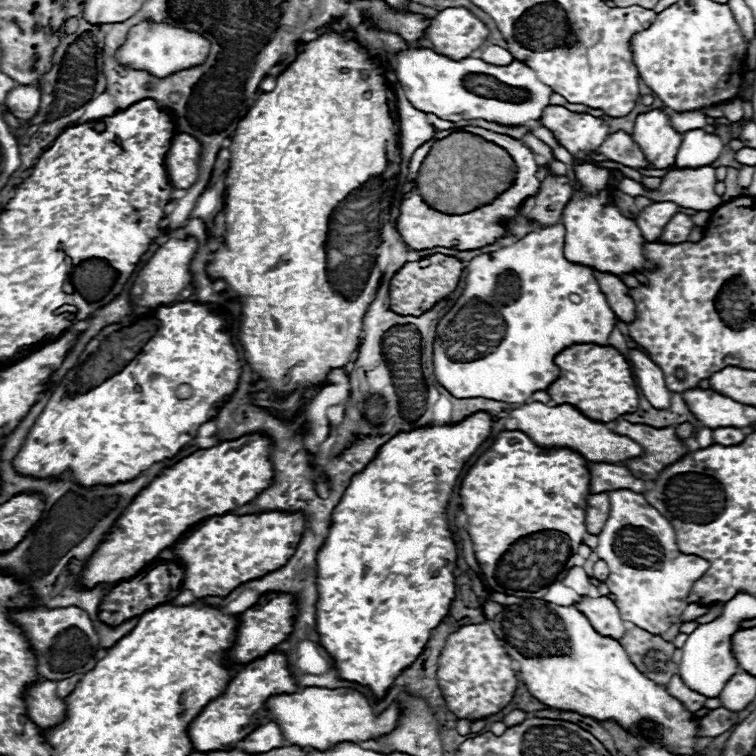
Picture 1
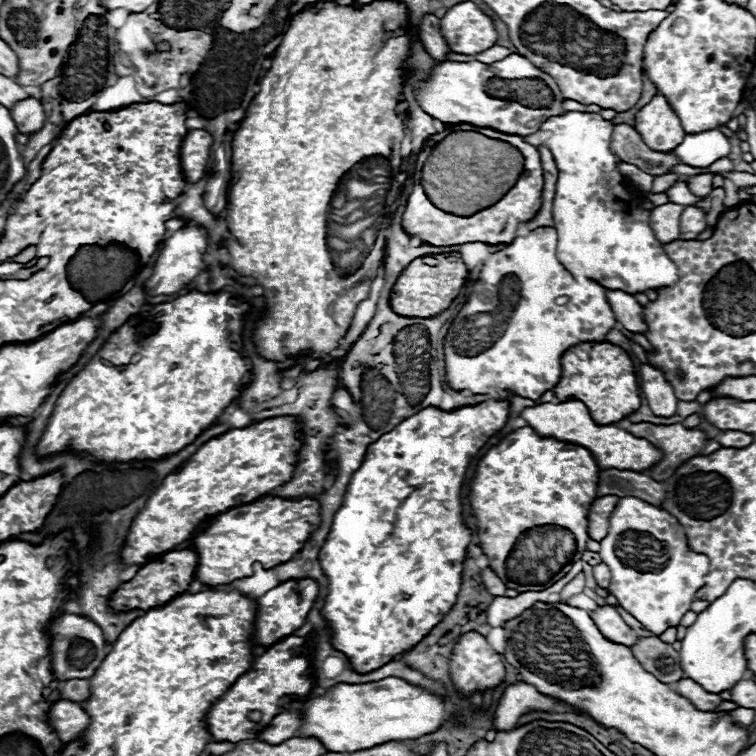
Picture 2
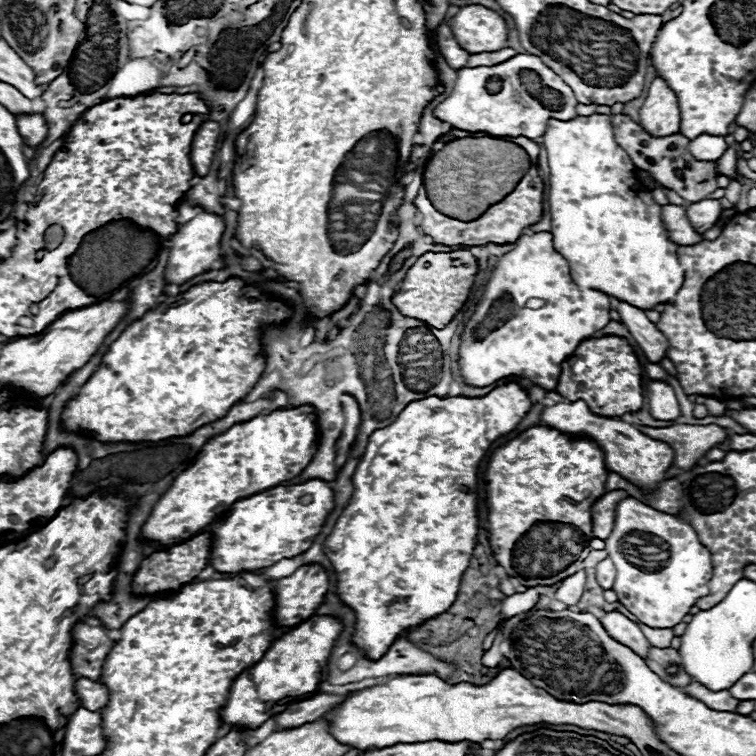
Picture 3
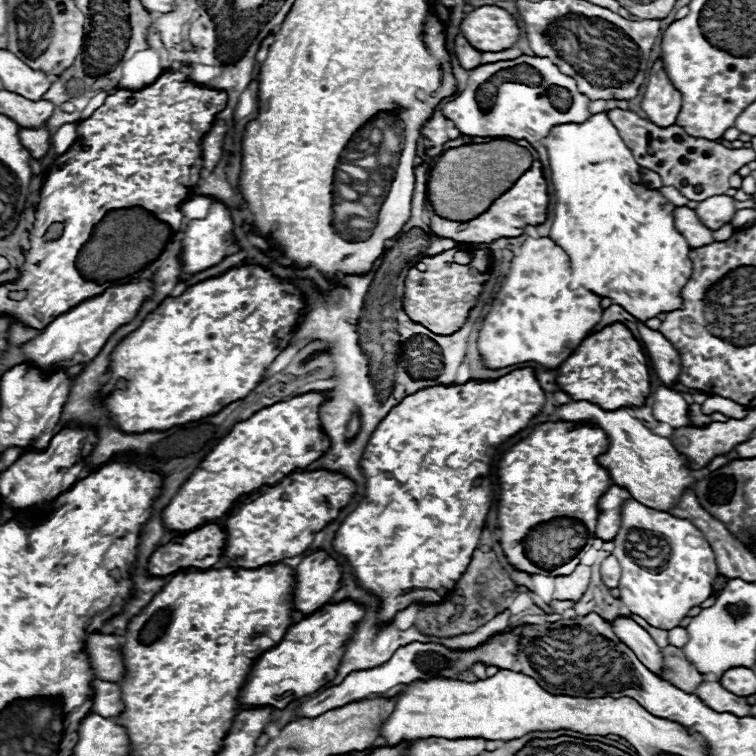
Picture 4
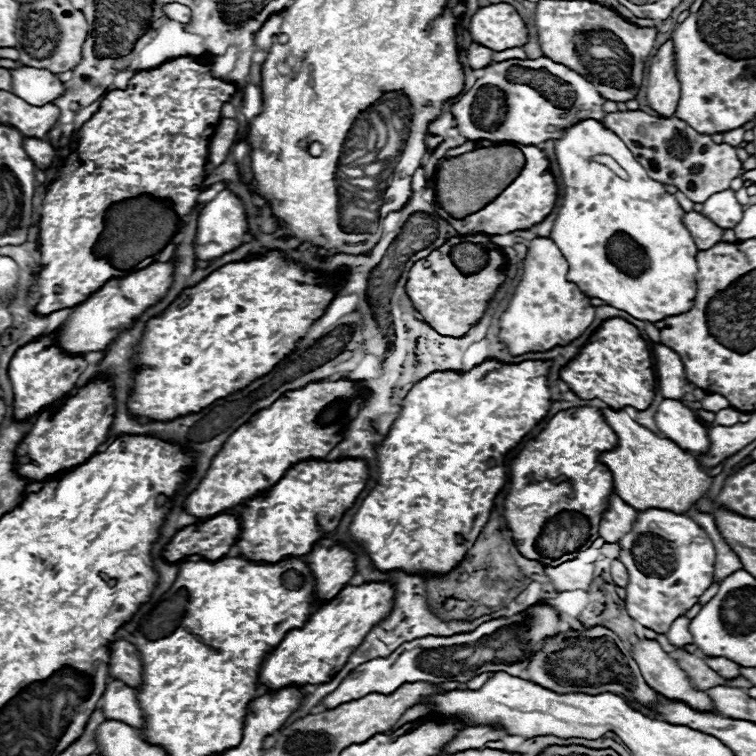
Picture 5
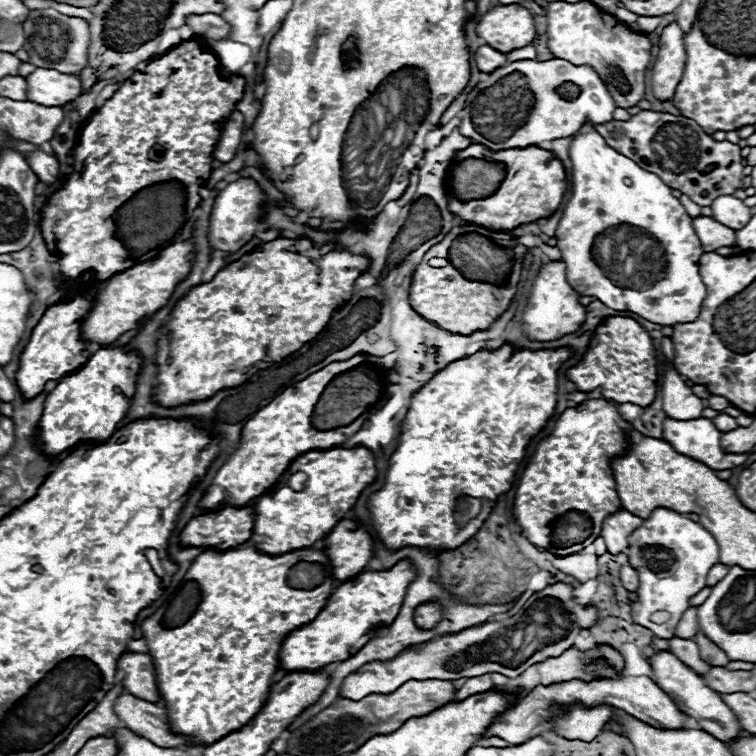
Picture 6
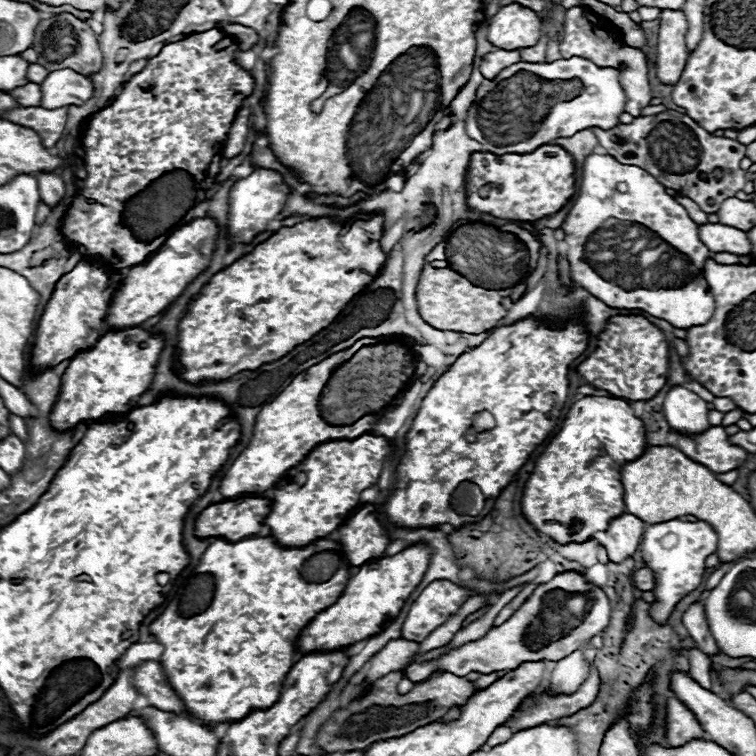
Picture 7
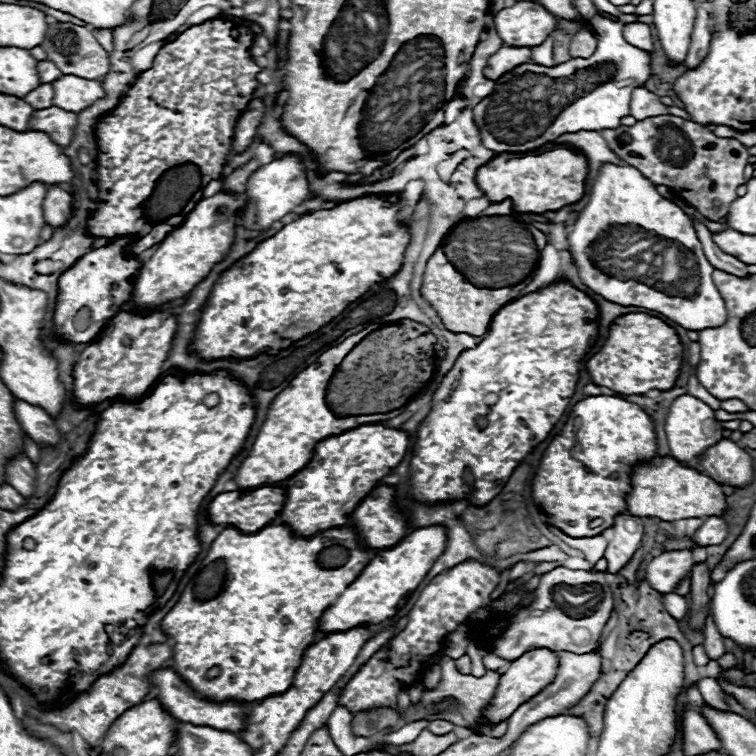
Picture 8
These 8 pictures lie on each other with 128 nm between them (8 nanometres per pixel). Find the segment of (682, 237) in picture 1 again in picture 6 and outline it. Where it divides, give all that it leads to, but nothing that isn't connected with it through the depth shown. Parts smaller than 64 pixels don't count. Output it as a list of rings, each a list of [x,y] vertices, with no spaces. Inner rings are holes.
[[[718,196],[710,208],[712,208],[714,220],[718,220],[720,224],[726,224],[728,228],[734,228],[734,230],[746,226],[748,220],[752,218],[750,208],[744,206],[744,202],[734,196]]]

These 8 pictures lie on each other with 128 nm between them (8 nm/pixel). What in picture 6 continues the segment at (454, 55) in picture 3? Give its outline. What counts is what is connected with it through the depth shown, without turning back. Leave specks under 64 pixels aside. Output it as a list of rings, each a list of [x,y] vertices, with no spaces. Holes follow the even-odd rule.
[[[480,46],[474,52],[474,60],[476,60],[478,70],[486,72],[486,74],[490,74],[494,68],[498,68],[498,64],[506,64],[506,56],[490,46]]]

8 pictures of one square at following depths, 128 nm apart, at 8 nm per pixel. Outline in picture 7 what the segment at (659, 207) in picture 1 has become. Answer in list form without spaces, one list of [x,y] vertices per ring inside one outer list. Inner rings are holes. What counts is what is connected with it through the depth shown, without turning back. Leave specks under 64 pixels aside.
[[[700,224],[700,240],[710,248],[710,252],[730,252],[730,254],[750,254],[752,244],[746,232],[724,226],[724,224]]]

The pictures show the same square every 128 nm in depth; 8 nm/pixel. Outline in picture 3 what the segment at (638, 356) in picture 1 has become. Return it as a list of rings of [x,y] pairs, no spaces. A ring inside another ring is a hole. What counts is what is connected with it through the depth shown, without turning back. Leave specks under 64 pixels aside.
[[[648,380],[646,384],[646,396],[650,414],[656,420],[678,420],[682,416],[680,404],[676,400],[676,394],[672,386],[668,386],[662,380]]]

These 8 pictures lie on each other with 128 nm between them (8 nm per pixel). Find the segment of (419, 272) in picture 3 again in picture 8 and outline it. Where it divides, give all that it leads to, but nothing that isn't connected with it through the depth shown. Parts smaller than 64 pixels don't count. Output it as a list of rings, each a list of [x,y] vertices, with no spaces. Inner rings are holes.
[[[439,247],[426,262],[426,272],[424,272],[420,294],[436,310],[436,314],[442,320],[442,324],[446,326],[446,330],[470,332],[472,336],[484,336],[492,324],[492,316],[502,306],[518,300],[522,296],[522,290],[526,288],[526,284],[528,282],[520,282],[516,286],[498,288],[498,290],[476,288],[458,270],[454,270],[454,266],[448,262],[442,247]]]

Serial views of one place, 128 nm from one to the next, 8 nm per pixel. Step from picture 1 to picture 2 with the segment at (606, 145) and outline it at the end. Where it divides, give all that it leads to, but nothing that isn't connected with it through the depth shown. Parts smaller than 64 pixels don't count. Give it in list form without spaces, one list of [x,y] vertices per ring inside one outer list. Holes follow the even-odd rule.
[[[616,124],[614,126],[614,136],[610,140],[610,150],[628,164],[638,166],[642,172],[650,174],[650,176],[662,176],[668,174],[672,166],[680,164],[678,158],[674,156],[674,152],[670,154],[662,154],[662,152],[654,152],[650,150],[642,136],[628,124]]]

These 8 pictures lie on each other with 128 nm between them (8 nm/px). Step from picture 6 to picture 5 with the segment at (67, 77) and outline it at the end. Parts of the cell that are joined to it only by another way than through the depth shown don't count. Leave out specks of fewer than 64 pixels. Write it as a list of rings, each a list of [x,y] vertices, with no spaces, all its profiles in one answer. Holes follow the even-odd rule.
[[[20,66],[20,68],[10,68],[10,76],[12,76],[10,92],[32,106],[48,104],[66,92],[58,76],[52,74],[50,70]]]

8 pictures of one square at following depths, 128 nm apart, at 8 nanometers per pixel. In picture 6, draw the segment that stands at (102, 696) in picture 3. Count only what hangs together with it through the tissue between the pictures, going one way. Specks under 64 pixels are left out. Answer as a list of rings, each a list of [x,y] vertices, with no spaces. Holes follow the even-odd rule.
[[[124,692],[116,698],[114,712],[120,718],[122,726],[130,728],[132,732],[148,738],[158,746],[164,746],[164,748],[186,746],[184,736],[174,736],[170,732],[166,710],[160,708],[158,704],[152,704],[148,700],[142,700]]]

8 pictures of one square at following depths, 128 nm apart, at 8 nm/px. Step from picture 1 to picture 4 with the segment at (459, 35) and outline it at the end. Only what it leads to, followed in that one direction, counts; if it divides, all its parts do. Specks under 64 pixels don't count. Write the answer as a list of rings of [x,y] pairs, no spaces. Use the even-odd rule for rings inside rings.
[[[480,6],[468,12],[460,24],[462,36],[480,52],[508,50],[518,42],[516,20],[498,6]]]

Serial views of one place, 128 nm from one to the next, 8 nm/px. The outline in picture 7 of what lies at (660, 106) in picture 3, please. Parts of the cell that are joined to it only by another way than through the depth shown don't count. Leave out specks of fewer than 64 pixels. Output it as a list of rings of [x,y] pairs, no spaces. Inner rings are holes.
[[[662,10],[656,56],[656,76],[662,84],[676,84],[686,66],[686,28],[688,24],[682,10]]]

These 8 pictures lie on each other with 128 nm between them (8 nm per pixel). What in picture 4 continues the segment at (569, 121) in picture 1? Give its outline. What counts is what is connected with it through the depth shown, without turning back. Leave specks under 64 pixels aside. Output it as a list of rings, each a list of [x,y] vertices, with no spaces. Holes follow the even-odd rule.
[[[606,112],[594,114],[580,124],[558,124],[542,144],[548,148],[552,184],[556,192],[550,238],[570,256],[574,284],[588,288],[602,298],[612,298],[642,322],[658,316],[660,312],[682,308],[682,288],[692,274],[688,258],[690,246],[674,228],[674,206],[668,204],[658,190],[644,186],[640,166],[608,120]]]

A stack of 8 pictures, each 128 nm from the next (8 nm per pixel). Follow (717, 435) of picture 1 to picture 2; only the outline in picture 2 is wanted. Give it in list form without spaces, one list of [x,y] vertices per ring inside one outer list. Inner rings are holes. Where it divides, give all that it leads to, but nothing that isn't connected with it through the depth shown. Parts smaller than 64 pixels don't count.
[[[726,430],[718,438],[718,442],[724,448],[744,448],[744,446],[752,444],[752,440],[754,440],[754,434],[744,434],[744,432],[738,432],[738,430]]]

